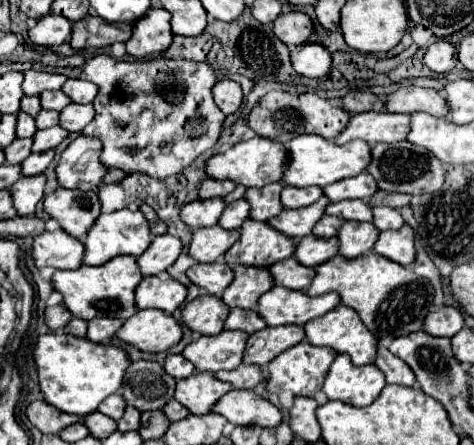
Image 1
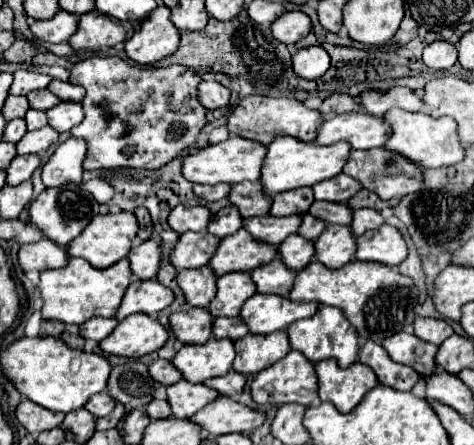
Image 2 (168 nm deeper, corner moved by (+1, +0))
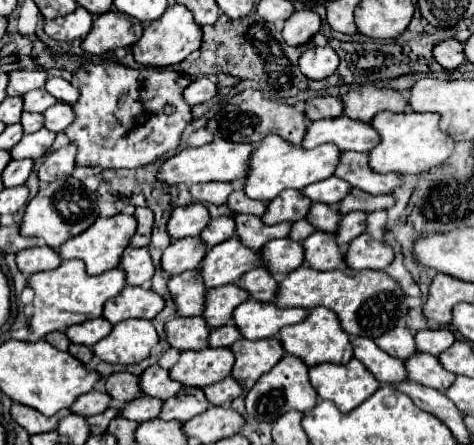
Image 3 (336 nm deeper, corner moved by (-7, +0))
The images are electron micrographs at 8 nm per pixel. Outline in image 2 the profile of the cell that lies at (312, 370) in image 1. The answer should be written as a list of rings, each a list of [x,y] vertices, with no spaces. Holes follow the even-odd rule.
[[[290,350],[282,360],[278,360],[276,364],[268,366],[266,370],[258,372],[250,384],[250,396],[256,404],[302,404],[302,406],[310,406],[316,402],[318,398],[318,384],[316,384],[316,372],[314,372],[314,364],[300,352]]]

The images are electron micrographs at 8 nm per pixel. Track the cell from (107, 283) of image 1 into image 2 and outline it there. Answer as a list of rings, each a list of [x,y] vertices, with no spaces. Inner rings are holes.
[[[70,258],[64,268],[44,270],[40,272],[38,292],[42,298],[42,320],[58,320],[62,324],[76,324],[102,316],[112,318],[122,302],[122,296],[130,284],[130,266],[128,260],[120,260],[106,270],[98,270],[90,266],[84,258]]]

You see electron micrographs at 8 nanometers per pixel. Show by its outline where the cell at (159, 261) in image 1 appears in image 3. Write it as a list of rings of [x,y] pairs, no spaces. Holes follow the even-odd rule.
[[[128,248],[120,260],[120,268],[132,286],[148,286],[154,276],[154,262],[146,248]]]

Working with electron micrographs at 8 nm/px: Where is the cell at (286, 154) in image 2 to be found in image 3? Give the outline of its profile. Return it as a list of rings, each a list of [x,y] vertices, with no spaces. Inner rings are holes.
[[[268,134],[250,158],[250,172],[246,178],[244,192],[248,198],[270,202],[286,188],[302,190],[308,184],[330,178],[334,174],[336,166],[340,164],[340,154],[342,152],[340,152],[340,148],[336,148],[336,144],[322,144],[320,148],[306,150],[302,146],[292,146],[290,142],[286,142],[280,136]]]

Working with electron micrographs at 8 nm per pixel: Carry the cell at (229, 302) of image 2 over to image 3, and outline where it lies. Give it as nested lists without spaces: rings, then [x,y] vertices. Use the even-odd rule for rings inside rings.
[[[236,284],[210,288],[208,296],[206,296],[204,320],[208,322],[210,328],[218,328],[218,326],[228,324],[232,320],[232,312],[236,310],[236,306],[246,302],[248,298],[250,298],[250,294],[244,292]]]

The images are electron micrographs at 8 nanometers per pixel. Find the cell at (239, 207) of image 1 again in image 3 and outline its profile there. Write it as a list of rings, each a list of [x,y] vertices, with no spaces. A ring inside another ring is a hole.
[[[220,216],[210,220],[208,228],[204,228],[204,232],[200,234],[200,238],[208,244],[208,246],[216,246],[228,238],[232,238],[236,234],[236,222],[232,216]]]

